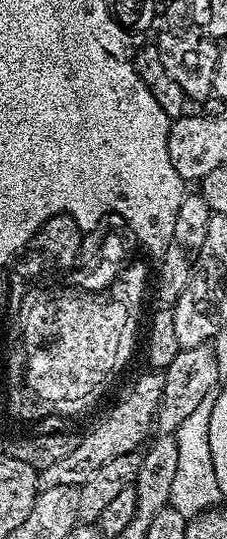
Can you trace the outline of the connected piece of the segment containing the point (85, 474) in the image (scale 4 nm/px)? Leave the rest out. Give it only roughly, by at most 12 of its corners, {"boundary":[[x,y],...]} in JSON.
{"boundary":[[149,369],[39,471],[40,490],[79,488],[101,465],[136,452],[154,430],[165,376]]}

